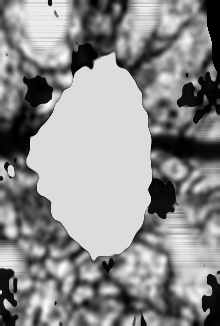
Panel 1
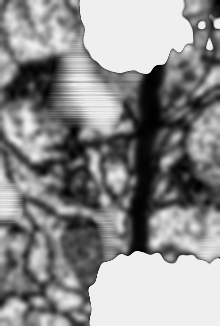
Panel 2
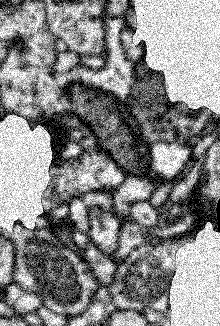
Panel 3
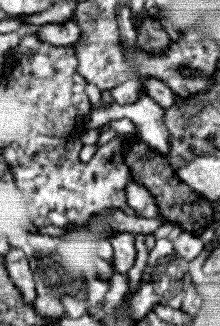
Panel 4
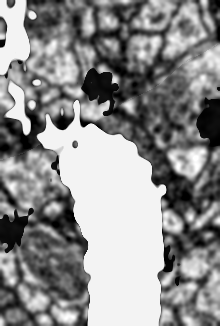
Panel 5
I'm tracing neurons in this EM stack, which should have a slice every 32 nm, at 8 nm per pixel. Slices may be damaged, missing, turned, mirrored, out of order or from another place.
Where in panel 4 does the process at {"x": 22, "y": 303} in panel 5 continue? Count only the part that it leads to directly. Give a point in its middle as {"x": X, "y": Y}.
{"x": 51, "y": 308}

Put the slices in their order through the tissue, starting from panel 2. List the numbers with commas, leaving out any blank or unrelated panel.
2, 3, 5, 1, 4

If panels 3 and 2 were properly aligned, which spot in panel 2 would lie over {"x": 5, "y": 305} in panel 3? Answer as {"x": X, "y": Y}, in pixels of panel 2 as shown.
{"x": 46, "y": 301}

